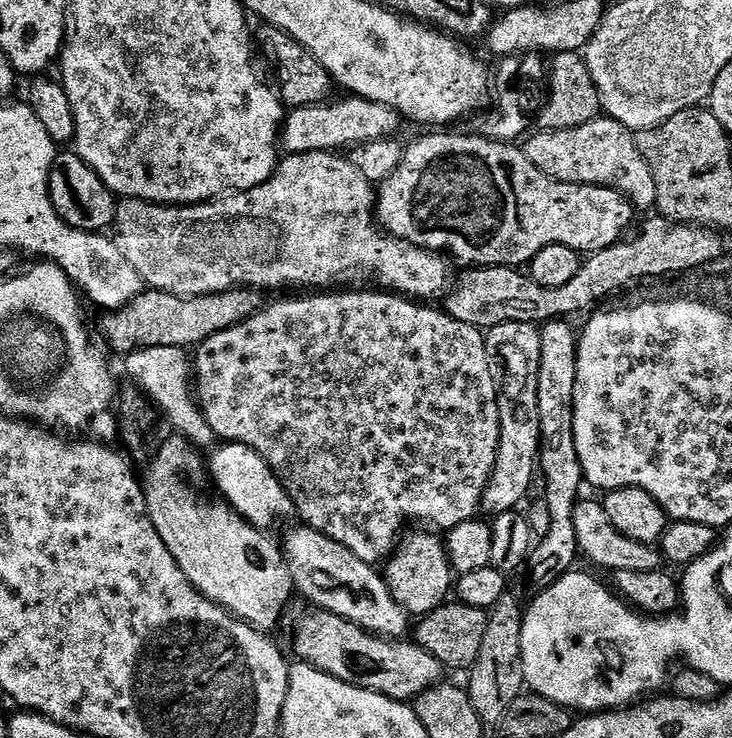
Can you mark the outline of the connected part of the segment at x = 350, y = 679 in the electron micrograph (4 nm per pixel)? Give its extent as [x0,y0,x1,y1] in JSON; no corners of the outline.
[296,610,446,702]

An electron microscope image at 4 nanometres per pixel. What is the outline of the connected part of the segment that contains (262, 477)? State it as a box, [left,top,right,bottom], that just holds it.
[212,442,293,529]

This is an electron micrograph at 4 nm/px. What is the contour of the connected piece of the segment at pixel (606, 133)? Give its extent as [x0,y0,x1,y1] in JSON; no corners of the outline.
[522,118,656,209]

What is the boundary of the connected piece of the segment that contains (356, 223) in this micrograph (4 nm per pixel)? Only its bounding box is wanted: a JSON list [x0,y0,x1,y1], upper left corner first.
[114,151,454,302]

